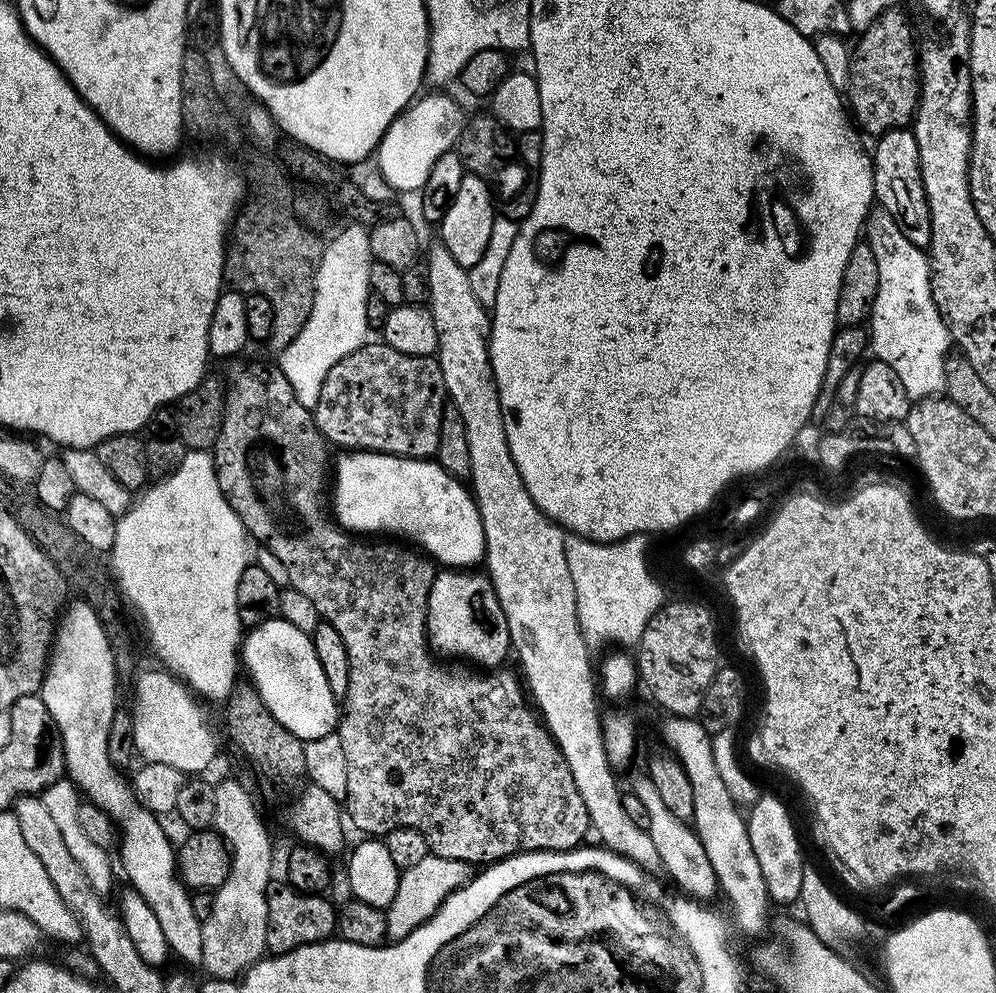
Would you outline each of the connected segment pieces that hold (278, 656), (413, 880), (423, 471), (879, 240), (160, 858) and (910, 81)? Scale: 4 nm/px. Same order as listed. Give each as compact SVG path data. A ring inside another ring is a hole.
M277 618L249 627L242 640L242 664L248 667L251 683L256 693L262 698L264 705L270 710L290 734L300 740L322 738L338 728L338 697L330 690L330 682L326 682L326 674L322 674L322 662L318 662L318 654L314 654L314 646L309 633L303 632L290 622Z
M431 854L422 858L422 862L417 862L415 866L403 869L398 882L398 894L394 894L394 902L390 902L386 909L387 939L395 942L418 930L418 926L426 923L439 910L449 894L455 888L461 888L463 884L468 883L473 875L473 865L450 858L438 858Z
M348 450L340 454L337 460L335 457L334 484L335 480L336 489L330 492L330 512L345 531L353 534L389 532L392 536L401 536L404 539L401 541L411 542L437 565L452 570L468 570L484 560L484 531L476 497L466 487L465 481L455 480L435 459L415 460L385 452Z
M879 206L869 211L862 232L878 261L878 298L874 298L870 321L870 348L875 359L886 362L886 366L898 373L913 402L943 393L944 363L950 354L950 337L934 302L927 251L914 246L914 242L898 230L898 222Z
M87 602L69 603L63 609L56 625L52 651L48 657L48 671L44 673L42 695L46 702L46 710L50 710L50 718L54 718L56 729L60 731L60 740L64 743L64 766L67 779L71 780L81 793L84 792L89 801L96 804L112 820L118 829L118 849L120 848L120 864L128 875L130 888L145 899L146 905L158 918L159 925L166 936L171 955L185 960L188 964L196 964L200 959L200 941L198 939L198 921L192 909L192 897L189 889L184 887L176 870L177 849L168 841L164 828L159 824L157 813L150 811L136 801L132 792L129 777L113 764L106 750L106 742L110 738L110 722L114 718L118 701L116 701L116 663L112 657L112 647L108 641L108 631L98 614Z
M899 7L888 8L862 33L859 33L856 48L851 49L850 78L846 89L846 104L861 133L869 132L872 138L879 138L891 128L908 128L914 119L920 73L918 56L914 51L914 28L908 25Z

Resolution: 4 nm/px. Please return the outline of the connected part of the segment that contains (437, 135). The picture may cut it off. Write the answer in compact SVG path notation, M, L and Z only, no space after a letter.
M423 96L409 104L396 117L374 153L374 161L380 167L377 168L378 175L397 193L415 193L424 187L430 166L434 166L434 162L438 162L444 152L453 151L457 147L466 123L463 110L450 97Z

